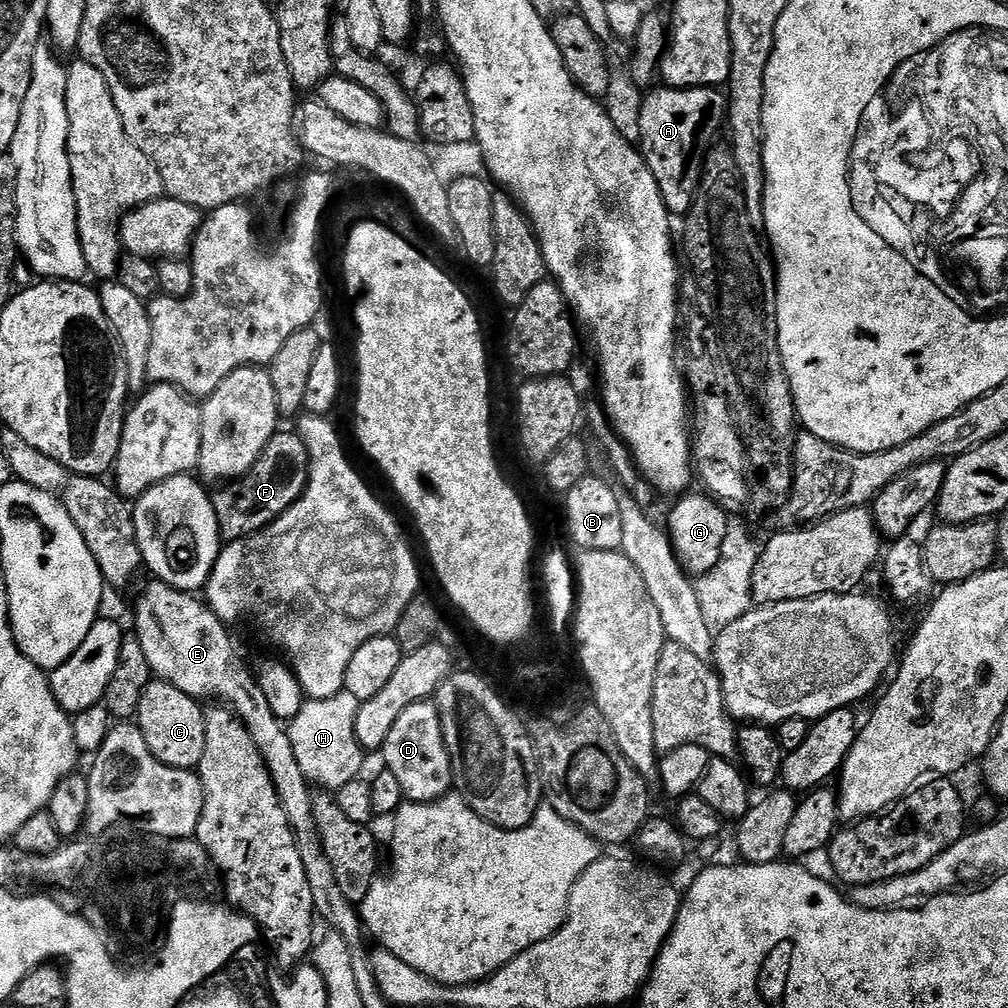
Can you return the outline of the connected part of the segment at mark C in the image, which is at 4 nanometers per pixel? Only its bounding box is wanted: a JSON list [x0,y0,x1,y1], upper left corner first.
[138,682,205,770]

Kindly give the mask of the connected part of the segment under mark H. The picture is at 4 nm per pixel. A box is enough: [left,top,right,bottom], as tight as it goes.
[287,692,364,792]

